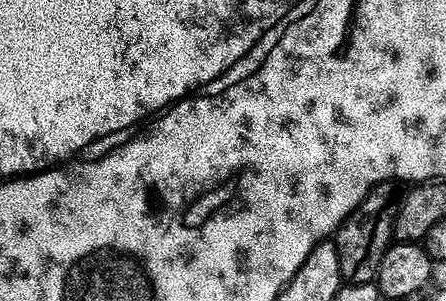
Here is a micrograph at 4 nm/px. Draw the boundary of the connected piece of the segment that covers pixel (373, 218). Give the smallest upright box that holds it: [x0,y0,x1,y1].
[334,181,409,285]

